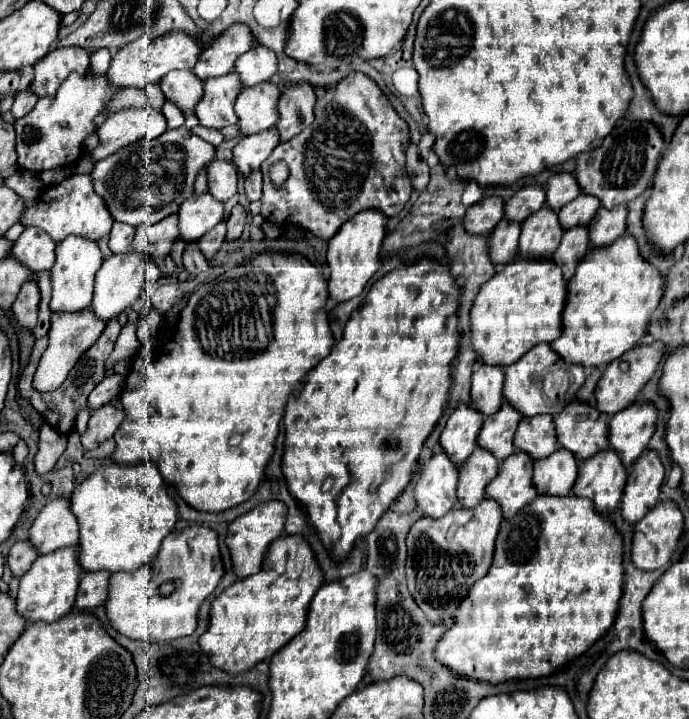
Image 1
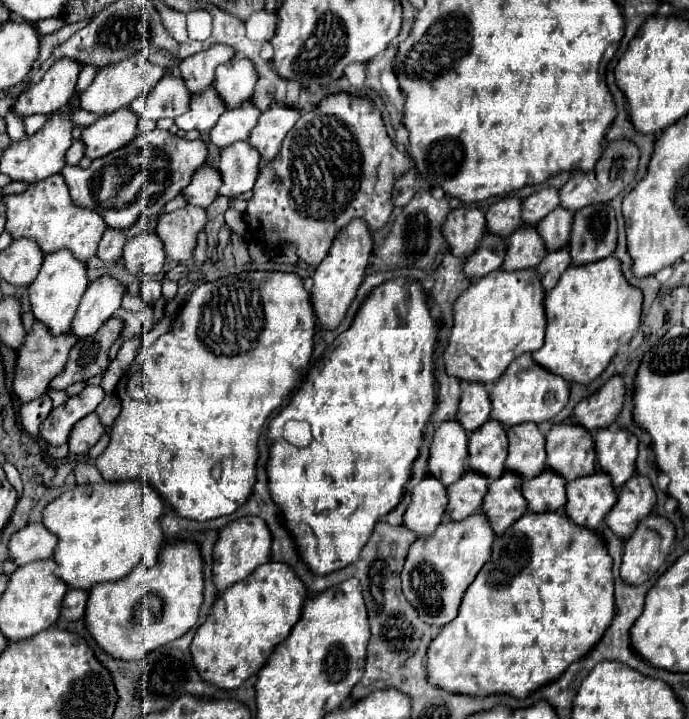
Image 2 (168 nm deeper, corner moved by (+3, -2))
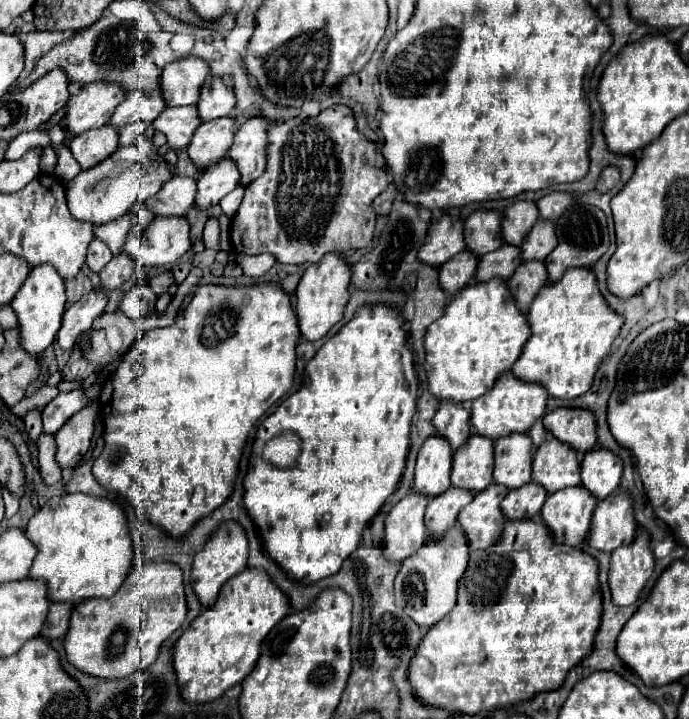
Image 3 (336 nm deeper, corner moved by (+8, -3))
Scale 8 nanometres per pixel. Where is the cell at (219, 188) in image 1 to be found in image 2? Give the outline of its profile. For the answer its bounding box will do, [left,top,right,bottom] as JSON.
[181,166,221,208]

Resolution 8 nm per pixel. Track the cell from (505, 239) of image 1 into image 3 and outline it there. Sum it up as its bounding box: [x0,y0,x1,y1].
[440,251,478,293]

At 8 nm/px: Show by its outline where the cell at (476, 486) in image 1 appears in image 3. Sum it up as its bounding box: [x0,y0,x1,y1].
[426,487,474,537]

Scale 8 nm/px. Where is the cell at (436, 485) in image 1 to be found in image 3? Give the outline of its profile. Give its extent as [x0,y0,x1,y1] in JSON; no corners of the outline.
[384,493,430,561]

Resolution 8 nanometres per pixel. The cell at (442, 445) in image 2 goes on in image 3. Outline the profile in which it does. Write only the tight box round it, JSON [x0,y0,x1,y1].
[414,435,452,497]

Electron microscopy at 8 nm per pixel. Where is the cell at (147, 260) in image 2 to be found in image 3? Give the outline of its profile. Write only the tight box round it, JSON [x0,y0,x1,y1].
[100,253,136,289]

